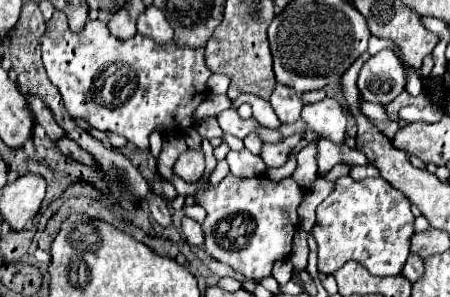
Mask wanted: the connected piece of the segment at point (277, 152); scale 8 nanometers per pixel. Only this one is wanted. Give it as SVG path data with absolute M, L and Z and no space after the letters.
M297 132L289 138L285 138L281 144L263 144L261 148L261 158L269 168L279 168L287 162L287 156L291 152L291 148L295 148L297 140L303 138L303 132Z

